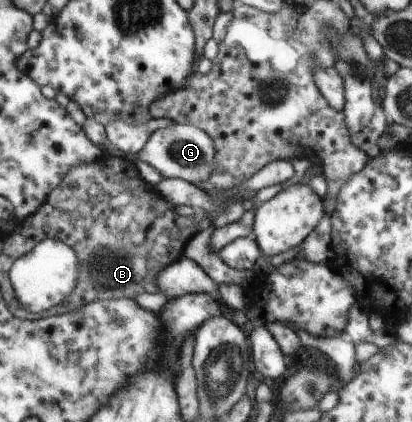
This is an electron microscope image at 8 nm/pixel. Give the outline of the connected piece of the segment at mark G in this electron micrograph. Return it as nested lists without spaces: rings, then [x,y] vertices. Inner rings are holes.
[[[175,123],[154,131],[138,153],[138,158],[154,167],[163,178],[178,178],[195,186],[199,182],[208,183],[214,173],[216,157],[217,147],[204,131],[189,124]]]

